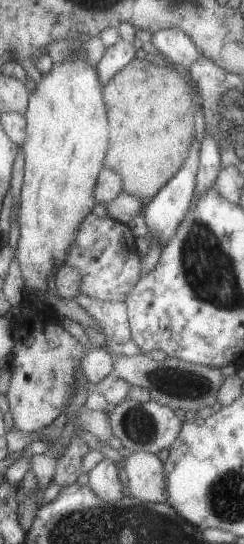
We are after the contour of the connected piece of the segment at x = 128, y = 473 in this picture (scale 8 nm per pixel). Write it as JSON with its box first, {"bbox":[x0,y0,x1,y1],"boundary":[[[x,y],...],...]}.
{"bbox":[121,452,165,503],"boundary":[[[130,452],[121,471],[125,490],[146,503],[165,503],[164,464],[153,453]]]}

